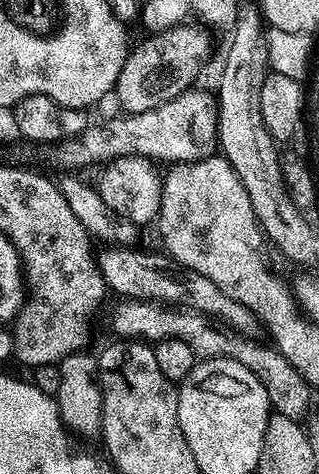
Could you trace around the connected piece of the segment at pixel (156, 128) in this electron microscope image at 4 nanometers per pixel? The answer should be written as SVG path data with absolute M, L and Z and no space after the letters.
M187 89L158 108L119 116L100 126L89 125L77 138L59 145L61 162L81 168L95 163L106 164L126 156L142 156L154 162L164 160L166 164L195 163L203 159L217 141L217 97L196 89Z

